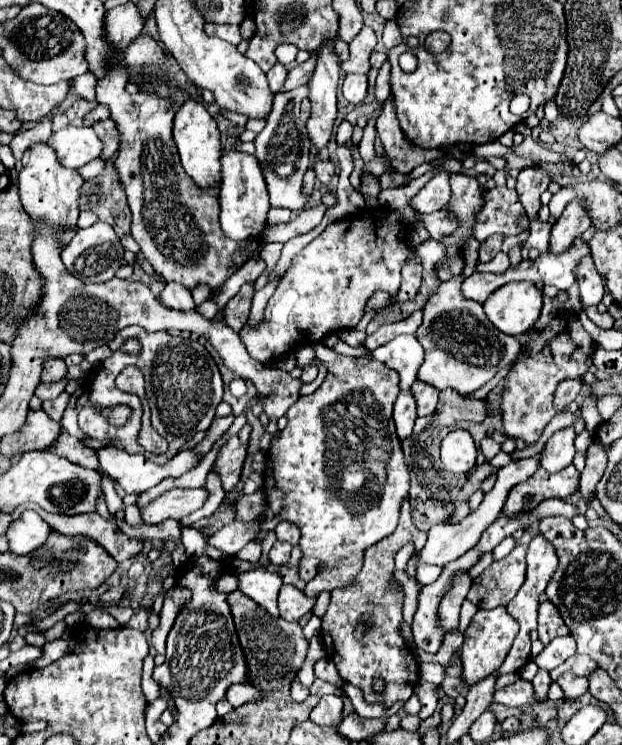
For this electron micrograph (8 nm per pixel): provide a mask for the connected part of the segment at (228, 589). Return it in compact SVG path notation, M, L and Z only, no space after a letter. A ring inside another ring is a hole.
M224 573L224 575L218 579L216 589L218 589L218 591L222 591L222 593L232 593L234 589L238 589L236 575L234 575L234 573Z

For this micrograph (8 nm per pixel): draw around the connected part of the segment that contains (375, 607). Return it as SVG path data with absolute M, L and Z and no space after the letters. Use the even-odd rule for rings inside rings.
M404 499L400 509L400 521L396 531L390 537L384 537L384 541L378 541L368 551L364 551L364 563L360 573L356 575L356 581L348 585L348 589L336 589L330 597L330 605L322 617L322 641L326 647L326 657L330 657L336 663L336 669L340 677L346 683L356 685L362 689L364 699L368 703L380 701L390 707L394 701L406 701L414 693L412 681L412 655L400 635L400 623L402 623L402 593L392 593L388 589L388 579L394 573L394 555L402 545L412 541L416 549L422 549L426 543L426 533L418 531L410 517L410 505L408 499ZM368 613L374 617L374 625L364 635L364 639L354 639L352 631L360 617ZM382 679L384 691L374 691L374 683Z

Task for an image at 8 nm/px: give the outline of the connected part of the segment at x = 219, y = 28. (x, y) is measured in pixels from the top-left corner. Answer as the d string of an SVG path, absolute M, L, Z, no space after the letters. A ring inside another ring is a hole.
M206 23L204 31L212 37L220 37L232 45L240 45L242 43L242 35L240 35L240 27L238 25L214 25L214 23Z

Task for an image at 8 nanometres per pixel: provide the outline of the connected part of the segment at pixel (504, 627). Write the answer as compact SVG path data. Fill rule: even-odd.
M506 607L496 609L478 609L478 613L472 617L466 633L464 633L464 645L460 647L462 657L462 677L468 685L474 685L482 681L486 675L496 671L504 657L508 655L508 649L512 647L512 641L518 633L520 625L516 625L516 619L506 611Z

